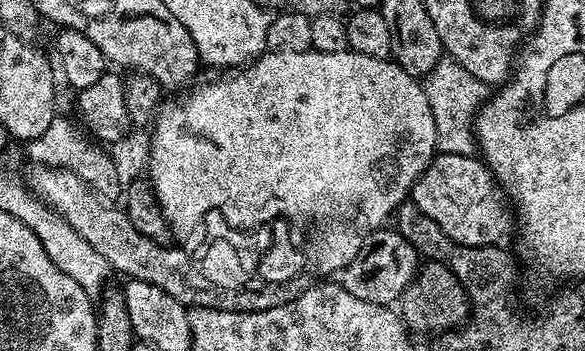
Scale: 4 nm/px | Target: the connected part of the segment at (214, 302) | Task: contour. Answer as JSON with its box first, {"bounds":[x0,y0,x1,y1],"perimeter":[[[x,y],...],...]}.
{"bounds":[28,166,312,311],"perimeter":[[[31,166],[30,179],[28,178],[28,186],[34,192],[36,198],[42,200],[46,206],[51,207],[61,219],[68,221],[68,225],[72,225],[72,229],[84,237],[84,241],[88,241],[88,245],[92,245],[92,249],[96,249],[96,253],[100,253],[100,257],[104,257],[104,261],[108,261],[111,272],[126,275],[127,280],[139,279],[140,281],[148,281],[148,285],[156,285],[156,289],[164,289],[164,293],[168,293],[168,297],[176,297],[176,301],[183,303],[186,308],[193,309],[196,307],[207,307],[208,309],[220,309],[221,311],[267,311],[276,305],[288,304],[294,301],[296,297],[309,289],[312,285],[307,274],[301,274],[284,284],[276,284],[274,286],[258,285],[255,291],[251,289],[238,288],[226,289],[218,288],[212,285],[211,281],[202,275],[199,264],[194,259],[190,260],[190,255],[186,251],[181,251],[181,246],[171,245],[164,247],[156,245],[154,241],[148,241],[148,237],[144,237],[142,233],[136,233],[136,229],[132,226],[132,221],[128,221],[125,210],[117,202],[110,202],[104,196],[98,195],[93,187],[85,183],[77,174],[72,171],[65,171],[60,168],[48,168]]]}

